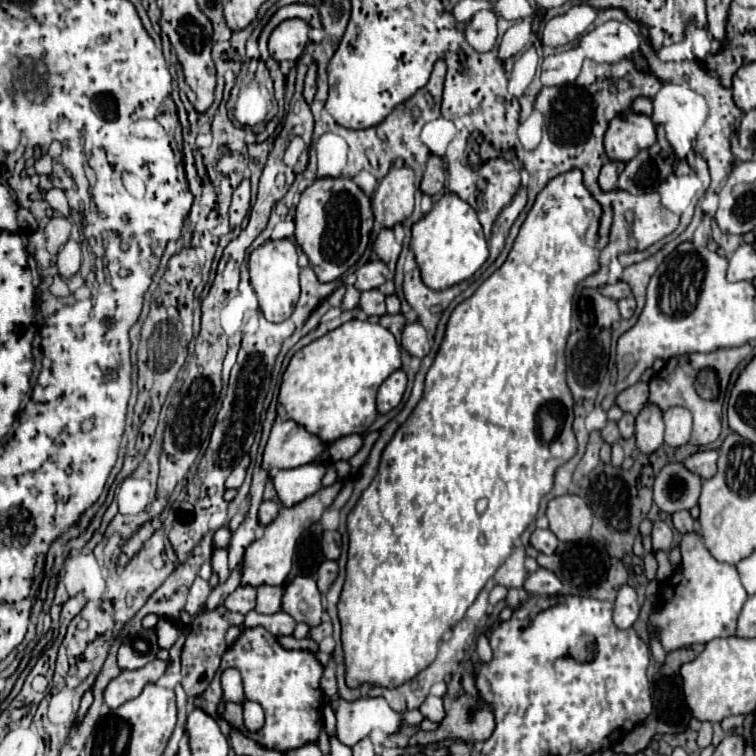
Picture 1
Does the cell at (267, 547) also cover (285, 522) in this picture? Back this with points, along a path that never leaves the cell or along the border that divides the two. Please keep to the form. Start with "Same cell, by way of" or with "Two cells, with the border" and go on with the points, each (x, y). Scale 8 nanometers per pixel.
Same cell, by way of (273, 535)

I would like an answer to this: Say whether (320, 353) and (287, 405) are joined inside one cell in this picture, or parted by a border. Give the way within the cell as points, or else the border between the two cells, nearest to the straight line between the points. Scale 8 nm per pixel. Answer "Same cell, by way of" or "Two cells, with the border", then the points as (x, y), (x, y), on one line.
Same cell, by way of (302, 381)

